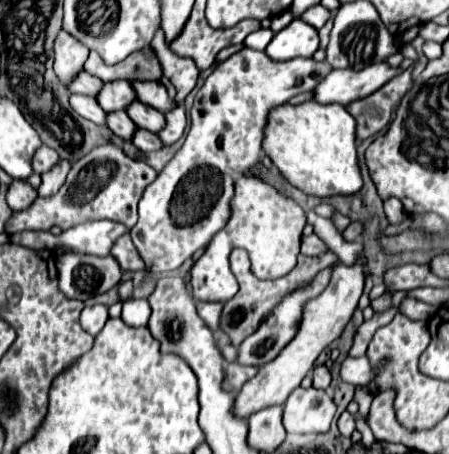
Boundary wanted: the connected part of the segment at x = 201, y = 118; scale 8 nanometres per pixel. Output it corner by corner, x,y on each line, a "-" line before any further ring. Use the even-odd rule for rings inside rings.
243,48
225,62
217,64
209,74
205,84
195,96
191,108
191,126
181,150
173,160
159,172
157,180
149,184
139,200
139,222
131,228
131,240
145,262
145,270
153,274
165,274
177,270
185,260
189,260
197,250
205,248
211,238
227,224
229,220
229,200
233,198
235,180
255,166
263,154
265,126
269,112
289,98
313,90
327,74
327,62
315,62
313,58
293,58
287,62
275,62
265,52

